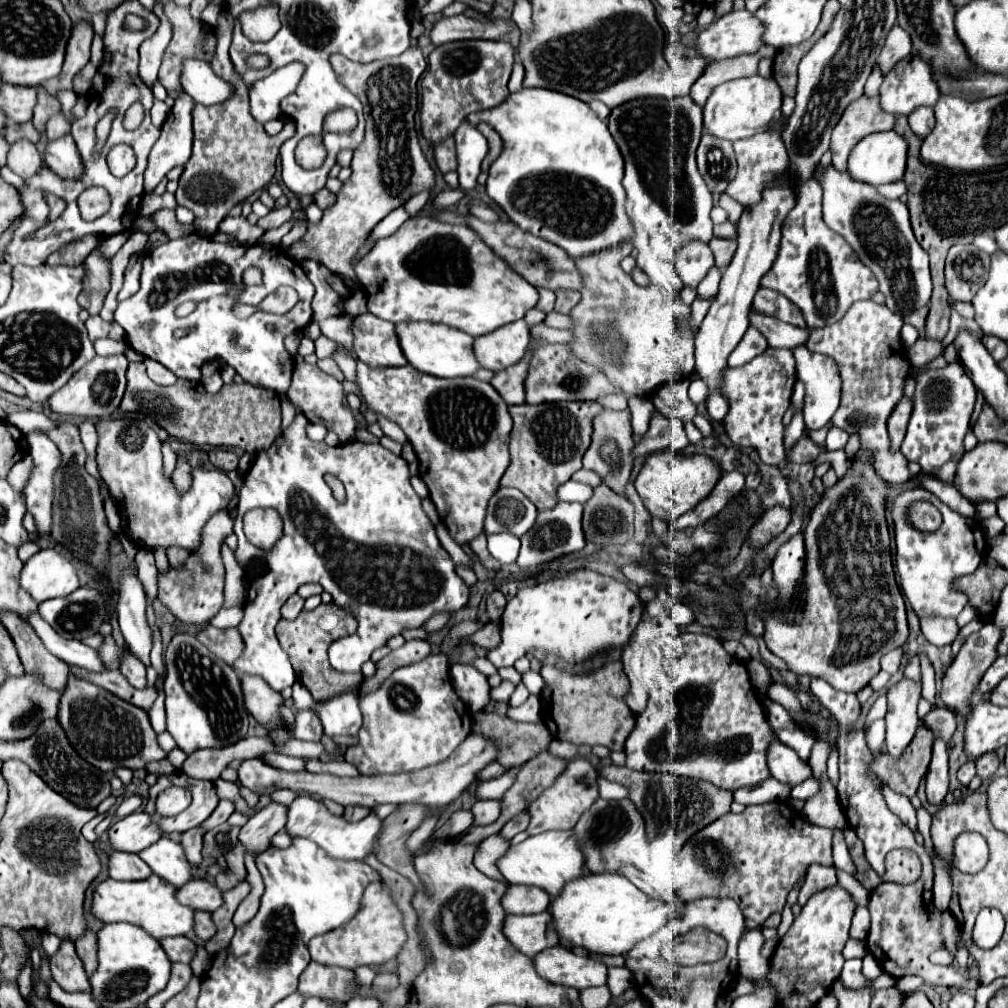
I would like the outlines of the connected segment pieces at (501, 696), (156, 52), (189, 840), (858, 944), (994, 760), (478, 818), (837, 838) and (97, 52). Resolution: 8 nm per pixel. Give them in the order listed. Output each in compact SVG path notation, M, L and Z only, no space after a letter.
M502 681L496 689L490 691L490 697L496 699L496 701L506 701L506 703L508 703L510 695L514 693L514 689L516 689L516 685L512 685L510 681Z
M156 5L154 13L160 17L160 27L158 31L148 37L142 45L140 45L140 79L152 89L154 83L158 81L158 67L160 67L160 59L162 59L162 51L166 49L172 31L170 31L170 23L162 13L162 7Z
M194 827L194 829L190 829L190 831L186 831L186 833L182 833L182 847L184 847L184 851L186 851L186 855L188 855L188 861L192 863L192 865L200 865L200 859L202 859L202 855L200 855L200 851L202 851L202 837L204 837L204 829L202 827Z
M848 939L846 941L846 947L844 947L844 951L842 951L842 955L844 955L844 959L852 959L852 957L864 957L868 953L868 949L866 949L866 943L864 941L856 941L856 939Z
M992 751L992 753L984 753L982 757L978 757L976 759L976 769L978 769L978 775L980 775L980 779L982 781L986 781L986 779L990 779L992 775L994 775L994 771L998 769L998 757L996 757L996 753Z
M492 799L492 801L476 801L472 805L474 813L474 823L476 825L488 825L494 823L500 813L502 813L502 799Z
M832 829L834 831L834 841L832 841L832 851L834 851L834 859L842 861L842 859L852 859L844 841L844 829Z
M94 35L94 41L92 41L92 63L98 68L102 63L102 57L104 57L104 45L102 45L102 39L98 35Z

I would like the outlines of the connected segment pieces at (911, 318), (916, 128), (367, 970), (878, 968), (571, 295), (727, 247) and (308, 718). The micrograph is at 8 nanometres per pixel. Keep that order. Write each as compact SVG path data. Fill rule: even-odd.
M920 307L916 311L912 311L910 315L904 317L904 323L910 323L914 325L920 333L924 333L924 321L926 321L926 315L928 315L928 307Z
M916 109L908 117L908 123L916 135L926 137L934 129L934 109Z
M358 967L358 969L354 969L354 975L362 987L370 987L372 979L376 977L376 971L372 967Z
M868 953L864 957L864 965L862 965L862 975L868 979L868 981L874 981L880 973L884 973L882 965L878 965L878 961L874 961L874 957Z
M556 291L556 311L558 313L570 313L574 305L578 305L580 293L578 291Z
M712 237L710 239L710 249L714 253L714 261L718 269L726 269L726 265L730 263L734 251L736 251L736 239L718 239Z
M302 709L296 711L296 737L304 741L320 741L322 739L322 727L318 713L314 709Z

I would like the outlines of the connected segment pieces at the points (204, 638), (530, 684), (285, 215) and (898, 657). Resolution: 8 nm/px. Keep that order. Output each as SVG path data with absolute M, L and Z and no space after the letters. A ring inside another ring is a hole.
M208 625L204 631L198 633L198 639L214 655L218 655L222 661L226 661L228 665L234 665L234 661L242 655L242 649L244 649L242 635L238 633L236 627L232 627L232 629L216 629L216 627Z
M528 669L528 671L522 675L522 683L524 683L526 689L528 689L530 693L534 693L534 695L540 695L540 691L542 691L542 687L544 687L542 675L536 673L536 671L532 671L532 669Z
M280 207L280 209L272 209L266 217L258 219L258 225L260 225L264 231L268 231L268 229L280 227L280 225L286 223L290 217L292 217L292 209L290 209L290 207Z
M902 647L892 649L890 653L886 653L886 655L882 657L882 669L888 671L890 675L894 675L894 673L900 671L900 667L902 667L902 659L904 659L904 649L902 649Z

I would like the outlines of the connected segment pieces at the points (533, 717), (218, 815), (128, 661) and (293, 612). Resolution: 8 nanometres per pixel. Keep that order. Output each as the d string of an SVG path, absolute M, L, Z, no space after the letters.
M530 695L524 705L520 707L510 707L507 716L514 721L527 723L540 723L542 720L542 702L538 697Z
M220 799L218 807L216 807L216 809L214 809L214 813L204 821L204 825L202 825L202 827L212 829L212 827L216 827L216 825L224 823L232 813L234 813L234 805L232 805L228 799Z
M132 655L124 657L120 663L120 671L130 681L130 685L134 685L136 689L146 687L146 665L142 665L142 661L138 661L136 657Z
M292 595L292 597L284 603L284 607L282 607L282 617L284 617L284 619L294 619L294 617L298 615L298 611L302 609L302 605L304 605L304 599L302 599L300 595Z

